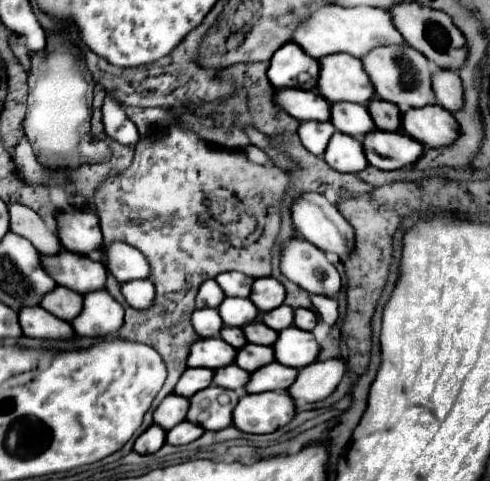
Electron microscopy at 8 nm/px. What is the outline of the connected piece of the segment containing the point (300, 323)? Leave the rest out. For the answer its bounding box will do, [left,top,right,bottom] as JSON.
[295,309,317,331]

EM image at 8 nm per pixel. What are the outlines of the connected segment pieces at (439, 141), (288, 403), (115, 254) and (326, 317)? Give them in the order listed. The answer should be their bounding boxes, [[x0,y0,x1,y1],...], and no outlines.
[[403,105,459,147],[233,391,295,433],[107,243,151,283],[313,295,339,325]]

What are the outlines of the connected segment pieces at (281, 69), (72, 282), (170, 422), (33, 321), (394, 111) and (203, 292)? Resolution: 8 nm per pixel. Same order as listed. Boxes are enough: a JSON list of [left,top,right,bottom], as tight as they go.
[[269,43,321,89],[41,251,107,295],[153,395,189,431],[19,307,75,341],[369,99,401,131],[196,279,225,308]]

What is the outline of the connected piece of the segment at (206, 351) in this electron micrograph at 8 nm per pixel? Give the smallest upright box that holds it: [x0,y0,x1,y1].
[187,339,237,369]

